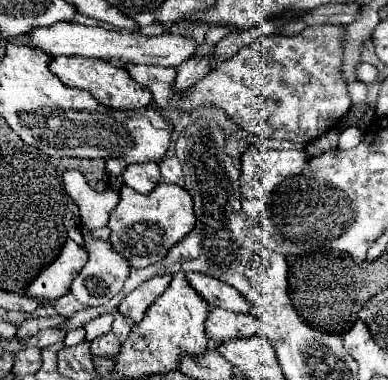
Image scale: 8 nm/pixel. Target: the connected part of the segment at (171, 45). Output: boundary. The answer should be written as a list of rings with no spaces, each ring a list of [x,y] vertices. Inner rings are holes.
[[[58,22],[48,28],[36,28],[30,32],[32,46],[42,48],[44,52],[50,52],[54,56],[88,56],[88,58],[118,58],[124,62],[134,64],[158,64],[158,66],[172,66],[176,68],[188,58],[196,56],[196,48],[200,46],[194,38],[174,34],[174,32],[162,32],[160,36],[144,36],[140,32],[108,32],[104,28],[92,28],[72,22]]]

